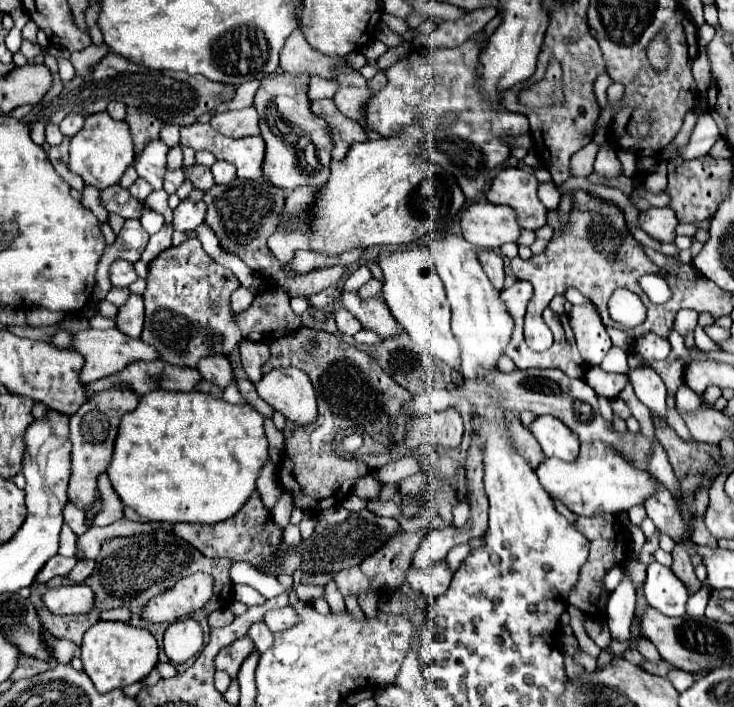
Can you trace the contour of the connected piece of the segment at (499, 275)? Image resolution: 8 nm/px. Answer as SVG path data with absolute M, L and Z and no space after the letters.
M479 250L479 262L487 274L487 278L491 280L493 288L497 292L503 290L503 280L505 280L505 272L503 272L503 258L493 252L493 250Z

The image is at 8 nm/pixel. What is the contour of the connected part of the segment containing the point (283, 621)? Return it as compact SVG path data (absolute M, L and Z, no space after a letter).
M285 606L285 608L279 608L279 610L267 612L263 616L263 622L269 626L271 632L281 632L281 630L287 630L293 624L297 624L299 616L297 616L297 612L291 606Z

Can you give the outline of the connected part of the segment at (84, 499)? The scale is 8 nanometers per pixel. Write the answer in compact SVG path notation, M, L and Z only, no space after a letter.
M111 388L105 392L97 392L87 400L73 416L71 416L71 444L73 444L73 472L69 482L69 502L79 508L93 506L97 500L97 478L107 472L111 462L111 452L115 446L115 436L119 430L119 420L123 414L135 410L139 404L139 396L129 388Z

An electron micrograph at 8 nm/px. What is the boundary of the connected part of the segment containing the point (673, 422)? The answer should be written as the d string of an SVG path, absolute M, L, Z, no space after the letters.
M675 408L667 410L667 424L683 438L683 440L693 440L693 436L687 432L687 426L683 424L683 420L679 418L679 414L675 412Z

